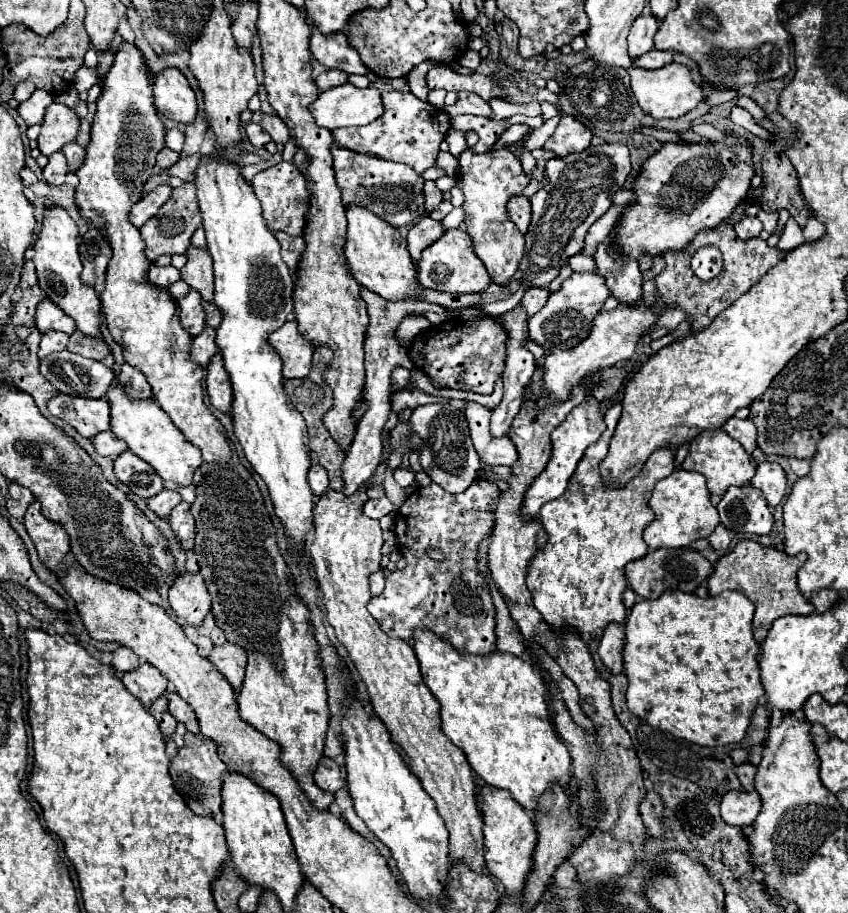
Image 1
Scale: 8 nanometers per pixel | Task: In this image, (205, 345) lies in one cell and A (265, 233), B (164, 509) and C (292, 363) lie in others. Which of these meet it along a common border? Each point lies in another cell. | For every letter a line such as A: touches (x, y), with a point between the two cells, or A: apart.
A: touches (216, 342)
B: apart
C: apart

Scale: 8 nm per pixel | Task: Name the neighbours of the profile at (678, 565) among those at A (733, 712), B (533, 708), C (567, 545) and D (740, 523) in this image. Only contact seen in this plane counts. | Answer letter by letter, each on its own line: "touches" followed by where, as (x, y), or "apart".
A: touches (667, 590)
B: apart
C: touches (629, 562)
D: apart

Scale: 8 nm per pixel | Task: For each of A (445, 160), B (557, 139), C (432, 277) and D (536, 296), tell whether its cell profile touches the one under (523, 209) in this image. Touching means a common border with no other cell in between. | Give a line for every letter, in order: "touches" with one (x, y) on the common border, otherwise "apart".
A: apart
B: apart
C: apart
D: apart

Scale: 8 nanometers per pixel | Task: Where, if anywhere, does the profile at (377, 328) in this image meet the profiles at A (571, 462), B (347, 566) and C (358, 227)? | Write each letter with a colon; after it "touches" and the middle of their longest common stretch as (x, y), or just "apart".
A: apart
B: touches (349, 495)
C: touches (385, 298)

